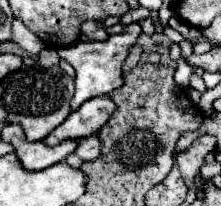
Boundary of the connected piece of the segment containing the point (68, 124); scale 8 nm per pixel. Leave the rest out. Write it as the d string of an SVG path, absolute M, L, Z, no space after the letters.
M108 97L86 101L78 111L70 113L62 125L58 125L50 135L46 135L42 143L52 147L66 139L82 139L86 135L94 135L110 119L112 113L114 113L114 103Z

